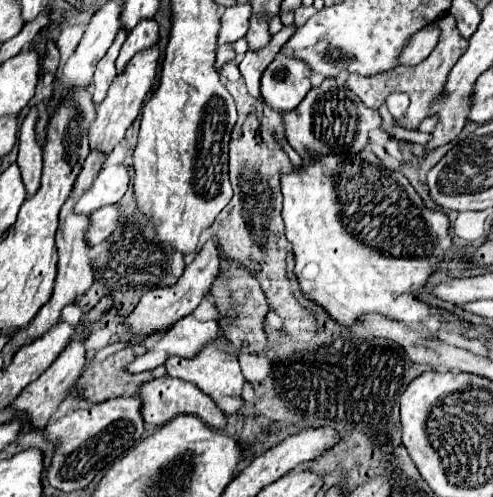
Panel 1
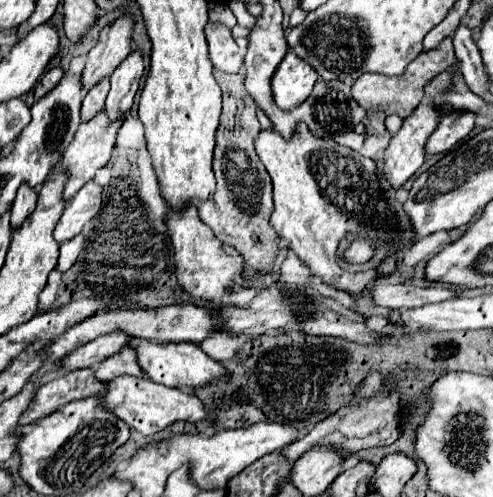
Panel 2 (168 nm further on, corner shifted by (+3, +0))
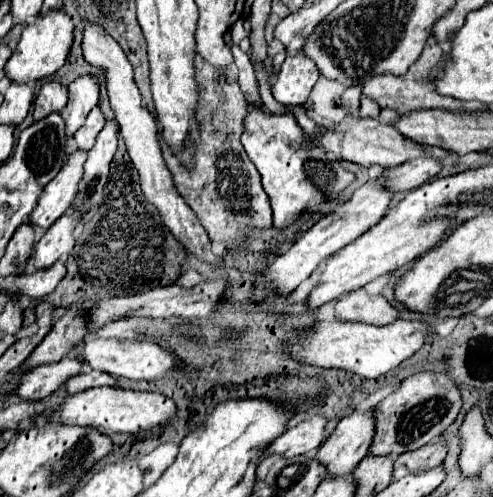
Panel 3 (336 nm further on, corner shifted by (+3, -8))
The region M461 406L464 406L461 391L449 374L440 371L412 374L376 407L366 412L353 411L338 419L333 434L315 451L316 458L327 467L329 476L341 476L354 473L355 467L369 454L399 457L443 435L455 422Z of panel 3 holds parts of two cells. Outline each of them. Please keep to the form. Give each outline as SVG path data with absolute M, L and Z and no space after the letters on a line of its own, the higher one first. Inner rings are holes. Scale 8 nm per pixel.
M440 371L412 374L394 393L374 407L376 433L370 454L396 458L432 443L453 425L461 406L464 406L461 391L449 374Z
M369 408L366 412L353 411L349 416L338 419L334 429L333 434L327 437L322 446L315 451L316 458L327 467L329 476L354 473L359 462L370 454L371 444L376 433L374 408Z

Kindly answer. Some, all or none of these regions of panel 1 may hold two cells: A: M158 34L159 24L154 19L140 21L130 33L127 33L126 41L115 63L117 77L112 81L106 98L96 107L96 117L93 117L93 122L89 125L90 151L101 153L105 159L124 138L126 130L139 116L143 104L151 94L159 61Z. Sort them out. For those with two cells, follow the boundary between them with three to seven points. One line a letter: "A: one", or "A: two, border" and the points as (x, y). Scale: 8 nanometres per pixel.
A: two, border (156, 45), (140, 51), (126, 65), (122, 72), (117, 73)

